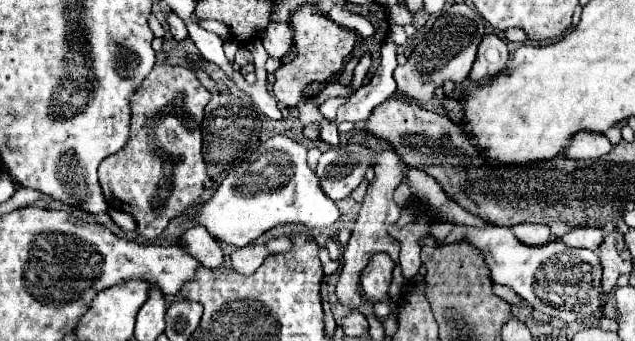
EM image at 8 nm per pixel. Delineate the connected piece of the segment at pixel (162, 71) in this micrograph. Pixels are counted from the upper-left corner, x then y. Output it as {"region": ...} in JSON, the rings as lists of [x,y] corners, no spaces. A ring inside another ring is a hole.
{"region":[[[155,66],[141,84],[137,98],[133,98],[133,132],[125,148],[105,158],[99,166],[99,182],[107,204],[115,210],[131,214],[137,222],[137,232],[145,238],[159,236],[169,220],[185,214],[191,206],[201,202],[203,180],[207,178],[205,162],[201,154],[201,122],[205,106],[211,100],[211,92],[199,82],[191,68],[183,66]]]}

